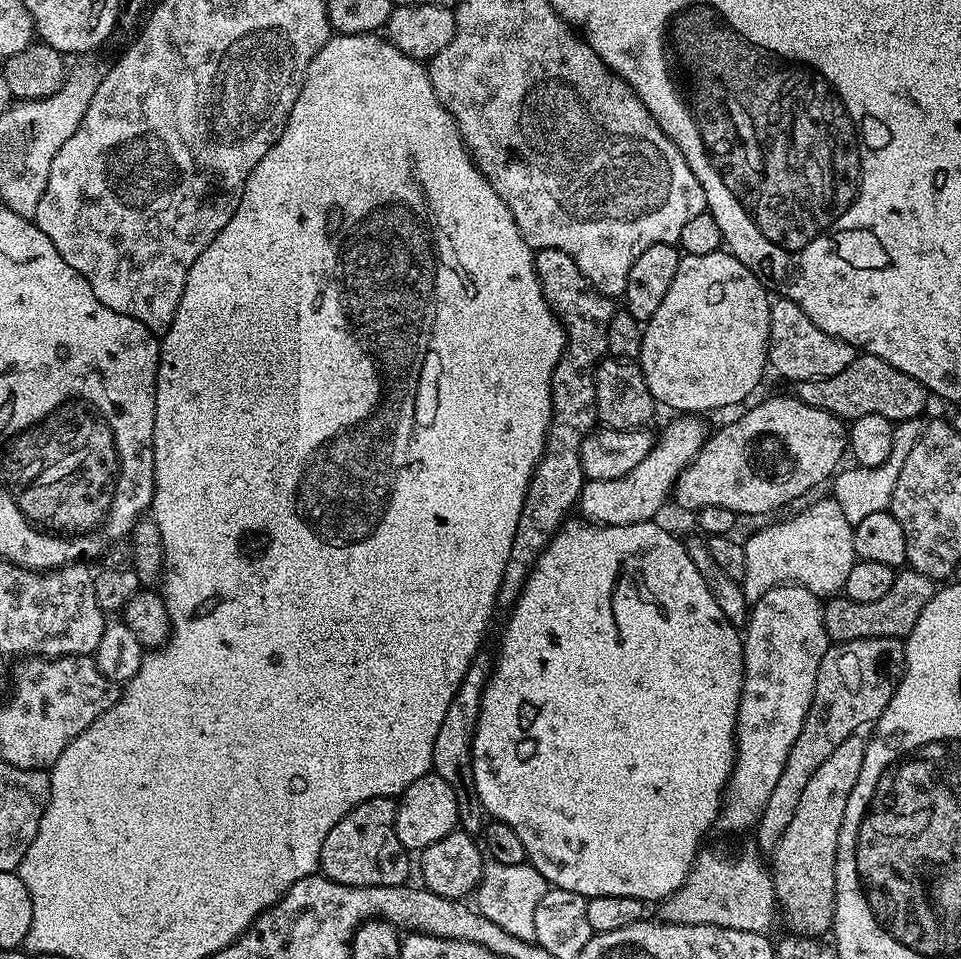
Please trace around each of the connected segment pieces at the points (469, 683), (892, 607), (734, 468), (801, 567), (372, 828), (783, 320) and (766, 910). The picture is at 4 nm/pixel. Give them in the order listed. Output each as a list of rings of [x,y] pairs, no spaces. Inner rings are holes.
[[[481,650],[476,653],[454,698],[450,698],[450,706],[446,709],[446,718],[442,718],[438,738],[434,738],[434,754],[432,755],[432,772],[443,778],[450,785],[450,790],[454,790],[454,798],[458,798],[459,827],[473,834],[479,833],[486,823],[486,813],[478,798],[478,790],[474,786],[474,762],[472,761],[472,743],[474,730],[478,726],[480,699],[494,667],[493,657],[491,655],[488,657],[486,652]]]
[[[905,567],[897,571],[890,594],[878,598],[878,602],[854,602],[847,598],[832,598],[823,605],[824,625],[829,641],[857,640],[858,638],[878,638],[879,636],[899,636],[907,638],[914,630],[926,602],[938,591],[937,581],[918,574],[913,568]]]
[[[795,394],[772,396],[747,408],[737,420],[709,435],[704,449],[676,480],[674,504],[676,500],[689,514],[706,506],[726,506],[741,517],[764,516],[794,503],[823,480],[831,481],[841,467],[848,429],[840,417],[802,402]]]
[[[833,498],[816,500],[809,508],[793,514],[789,520],[760,528],[749,540],[743,541],[746,574],[742,581],[750,602],[780,584],[801,584],[821,598],[832,598],[843,589],[850,570],[856,564],[854,525],[846,520]]]
[[[391,796],[370,798],[346,814],[322,842],[319,871],[346,886],[398,886],[407,881],[409,849],[398,842],[396,800]]]
[[[772,300],[768,339],[768,363],[771,371],[776,371],[791,382],[821,380],[830,378],[830,374],[842,374],[842,370],[846,370],[846,366],[850,366],[857,355],[857,349],[842,338],[834,338],[826,334],[826,330],[818,330],[818,326],[814,326],[814,322],[810,322],[810,318],[806,318],[803,310],[792,300]]]
[[[752,846],[736,853],[701,851],[683,886],[659,901],[659,919],[669,924],[722,926],[767,933],[768,927],[778,920],[778,905],[769,865],[759,855],[763,856]]]

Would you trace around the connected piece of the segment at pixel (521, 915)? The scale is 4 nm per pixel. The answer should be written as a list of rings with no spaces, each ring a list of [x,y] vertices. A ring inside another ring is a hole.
[[[488,862],[485,863],[480,885],[474,893],[474,907],[477,912],[490,918],[490,922],[502,926],[502,930],[508,934],[514,934],[514,938],[535,941],[534,910],[538,910],[538,902],[542,902],[549,887],[544,876],[538,874],[538,870],[527,862],[514,866]]]

